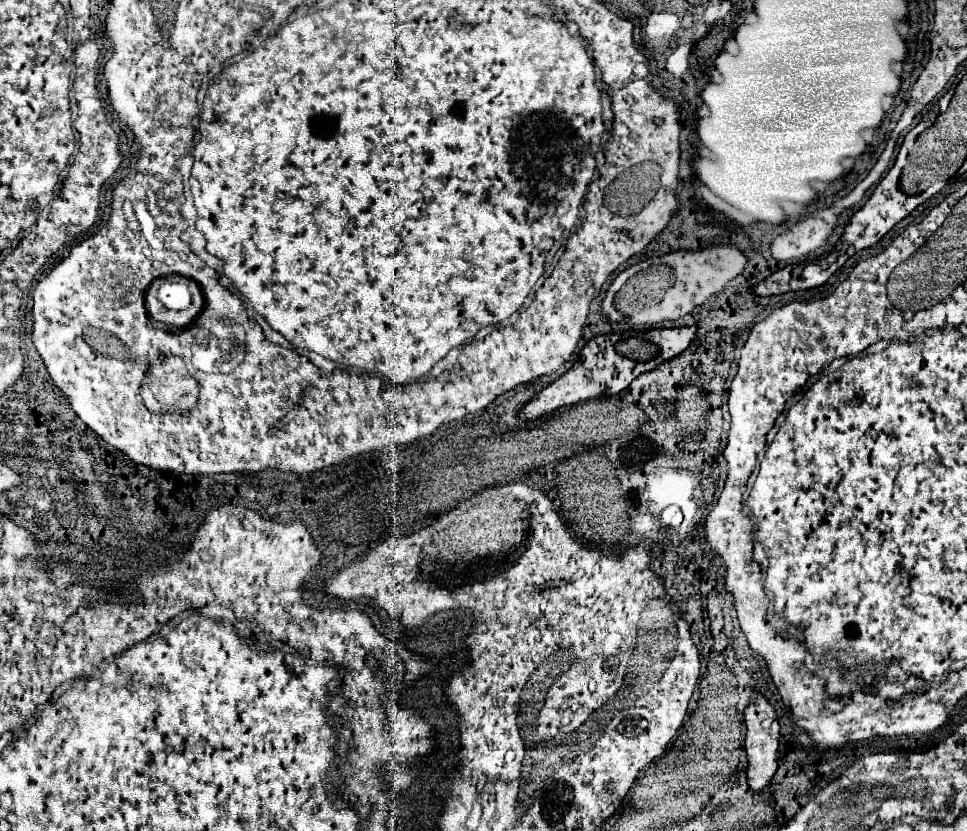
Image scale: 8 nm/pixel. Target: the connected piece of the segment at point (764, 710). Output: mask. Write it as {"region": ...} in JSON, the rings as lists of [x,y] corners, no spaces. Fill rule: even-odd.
{"region":[[[757,694],[751,704],[745,708],[745,724],[747,724],[747,736],[745,736],[745,752],[747,752],[747,786],[753,792],[761,792],[771,784],[771,778],[777,770],[777,738],[779,738],[779,724],[777,724],[777,714],[773,706]]]}

